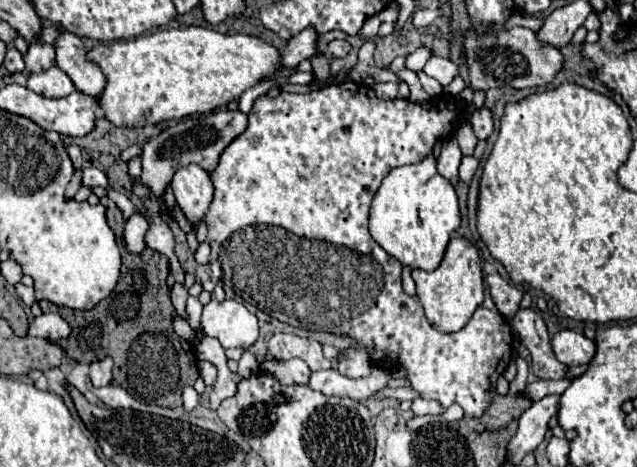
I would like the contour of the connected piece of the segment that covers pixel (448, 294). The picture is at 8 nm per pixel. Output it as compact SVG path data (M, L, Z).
M464 237L450 239L446 255L438 269L430 273L422 269L412 269L412 279L416 283L416 295L426 311L430 325L442 333L460 331L470 321L474 309L484 301L484 279L482 279L480 257L476 247Z

